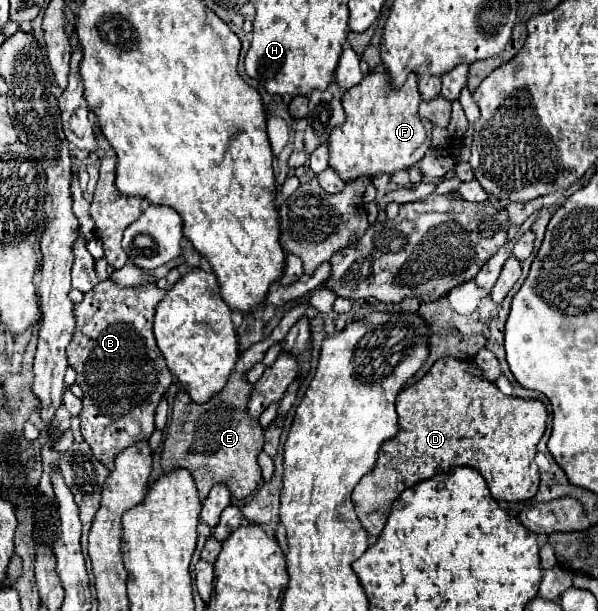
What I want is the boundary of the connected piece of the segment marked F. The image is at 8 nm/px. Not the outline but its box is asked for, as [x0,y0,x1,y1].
[328,71,432,181]

